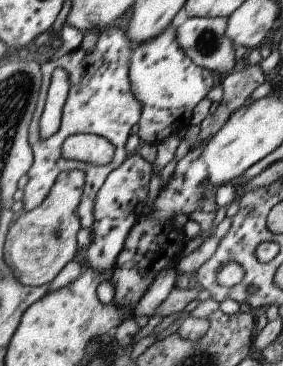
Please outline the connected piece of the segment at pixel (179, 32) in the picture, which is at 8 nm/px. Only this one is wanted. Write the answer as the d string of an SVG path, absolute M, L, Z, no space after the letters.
M193 17L175 28L175 41L193 63L219 74L233 70L235 47L225 37L227 17Z

